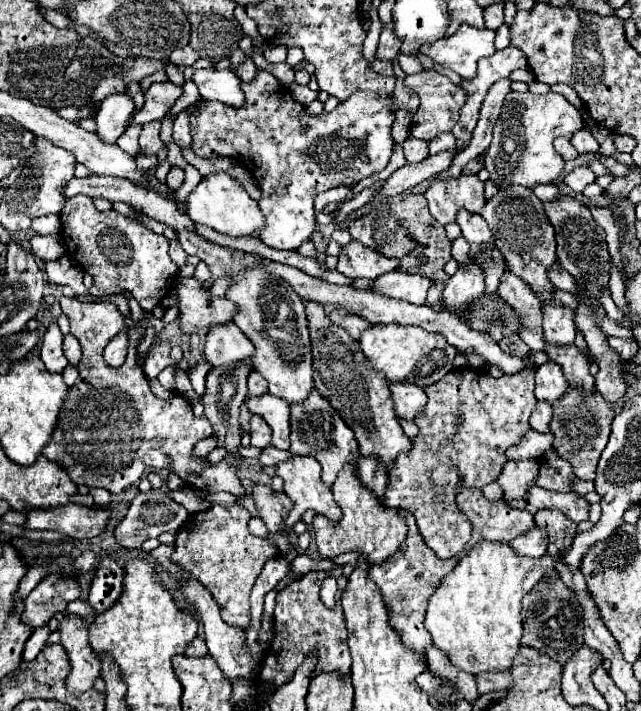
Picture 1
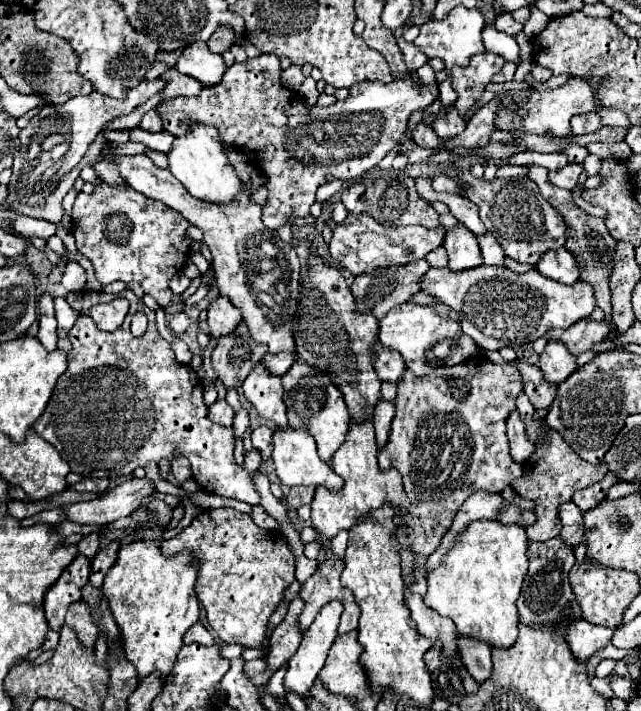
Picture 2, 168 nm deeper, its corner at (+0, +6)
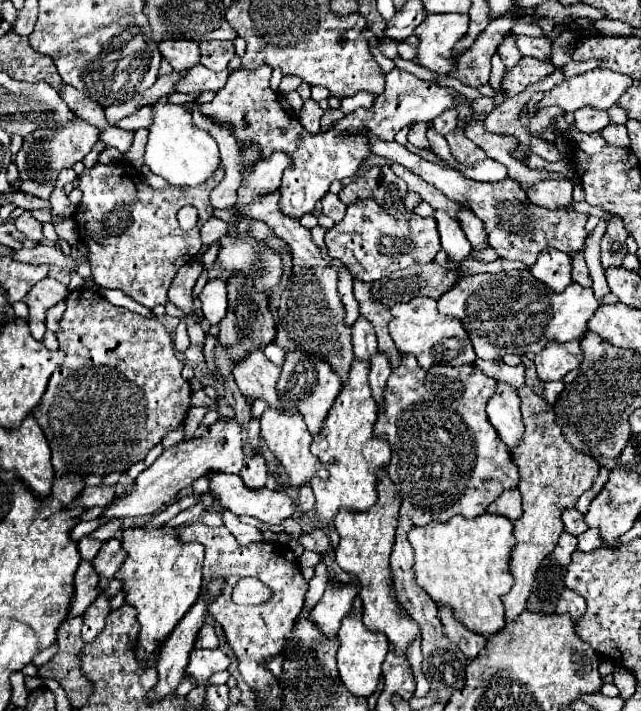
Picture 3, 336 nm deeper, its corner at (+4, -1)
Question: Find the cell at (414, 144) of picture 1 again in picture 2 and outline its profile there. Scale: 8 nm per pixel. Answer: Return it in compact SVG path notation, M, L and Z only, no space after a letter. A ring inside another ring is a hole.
M417 123L415 131L413 131L413 141L419 147L429 147L429 149L437 149L439 143L441 143L437 133L429 125L425 125L425 123Z

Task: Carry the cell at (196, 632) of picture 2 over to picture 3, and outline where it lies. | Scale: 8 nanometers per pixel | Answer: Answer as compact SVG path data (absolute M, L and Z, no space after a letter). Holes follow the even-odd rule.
M205 624L205 626L199 630L197 638L195 638L195 648L217 648L217 646L219 646L219 640L217 640L217 636L215 636L213 626Z

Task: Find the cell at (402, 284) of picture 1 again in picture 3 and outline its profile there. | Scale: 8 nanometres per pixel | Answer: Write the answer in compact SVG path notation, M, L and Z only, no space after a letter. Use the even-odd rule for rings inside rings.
M529 270L463 276L439 298L439 310L461 320L481 360L497 360L505 354L537 354L549 342L579 340L597 308L599 302L591 288L573 282L565 292L557 294L535 280Z

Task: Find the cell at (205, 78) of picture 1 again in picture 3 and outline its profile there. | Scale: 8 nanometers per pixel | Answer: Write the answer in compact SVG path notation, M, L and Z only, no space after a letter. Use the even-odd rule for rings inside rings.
M165 40L159 44L159 50L175 72L187 72L201 64L199 46L193 40Z

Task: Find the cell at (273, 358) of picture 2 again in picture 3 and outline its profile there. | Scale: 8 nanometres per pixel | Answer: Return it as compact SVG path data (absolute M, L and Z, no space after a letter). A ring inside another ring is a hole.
M273 342L273 344L269 344L265 350L265 356L273 362L273 364L277 364L277 366L283 366L283 360L285 360L285 352Z

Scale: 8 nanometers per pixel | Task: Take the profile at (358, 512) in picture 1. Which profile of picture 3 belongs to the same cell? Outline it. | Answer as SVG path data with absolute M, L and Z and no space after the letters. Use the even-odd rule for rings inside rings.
M355 360L349 372L349 380L337 396L337 404L333 404L323 430L313 438L311 452L317 456L325 468L329 470L327 480L313 478L309 484L315 492L315 518L321 528L329 528L335 520L339 508L349 512L365 512L375 504L377 498L377 472L389 466L391 450L385 440L373 438L373 424L377 418L377 404L371 398L371 390L367 384L369 364Z

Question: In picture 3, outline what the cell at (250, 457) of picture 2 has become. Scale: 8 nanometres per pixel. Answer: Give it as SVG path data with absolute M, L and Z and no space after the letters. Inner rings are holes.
M233 418L217 420L209 426L209 430L193 438L189 442L179 442L173 448L165 450L151 468L143 470L133 486L133 492L125 496L113 498L113 502L103 510L99 520L125 520L125 518L139 518L139 516L151 516L153 512L161 510L163 504L167 504L181 488L191 486L193 480L205 476L207 472L229 472L239 474L243 468L243 450L241 450L241 428Z

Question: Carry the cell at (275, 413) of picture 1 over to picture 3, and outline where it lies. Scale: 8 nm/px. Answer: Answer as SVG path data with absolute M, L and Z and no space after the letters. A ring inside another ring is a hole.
M251 352L245 356L239 364L233 366L235 382L241 390L241 394L249 400L265 400L271 408L281 408L275 384L279 378L281 368L277 368L273 362L265 358L263 352Z

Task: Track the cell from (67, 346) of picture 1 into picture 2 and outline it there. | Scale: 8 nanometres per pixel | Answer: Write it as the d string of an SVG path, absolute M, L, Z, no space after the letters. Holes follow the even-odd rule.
M55 297L55 319L57 319L59 337L67 337L69 329L77 321L77 317L79 317L79 313L67 305L65 297Z

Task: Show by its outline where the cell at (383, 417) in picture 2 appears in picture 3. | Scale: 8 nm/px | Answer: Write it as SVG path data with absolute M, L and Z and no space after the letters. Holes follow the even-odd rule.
M377 354L373 356L371 360L371 370L369 370L369 388L371 388L371 394L373 394L373 400L381 406L383 404L383 394L385 394L385 382L391 374L391 368L389 368L389 362L387 362L387 356L385 354Z

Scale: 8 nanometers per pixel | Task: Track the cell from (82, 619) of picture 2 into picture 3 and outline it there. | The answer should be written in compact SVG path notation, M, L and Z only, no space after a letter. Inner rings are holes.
M99 594L99 598L81 614L83 618L83 628L81 628L81 638L85 644L93 642L95 636L105 628L105 618L111 612L109 608L109 596Z

